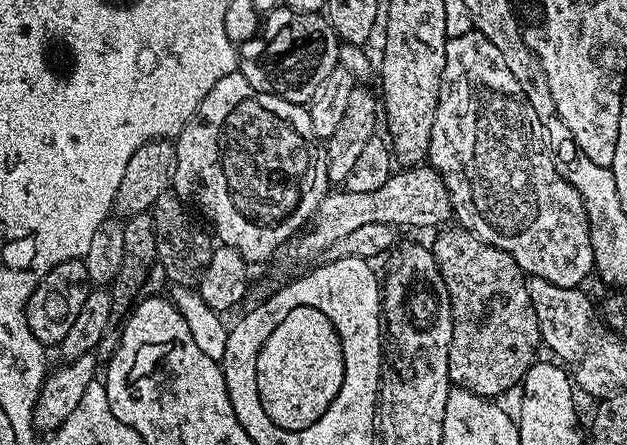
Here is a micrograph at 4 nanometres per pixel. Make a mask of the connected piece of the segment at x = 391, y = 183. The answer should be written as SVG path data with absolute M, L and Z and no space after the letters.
M416 166L411 170L396 170L386 182L386 186L378 186L378 190L370 190L370 194L354 194L347 190L329 191L310 226L305 227L291 241L290 249L292 248L292 256L296 260L312 260L315 256L317 259L323 257L324 251L334 246L338 238L346 238L346 234L367 226L370 222L386 222L397 226L409 224L412 228L432 228L435 224L447 225L453 216L446 182L442 182L435 168Z

